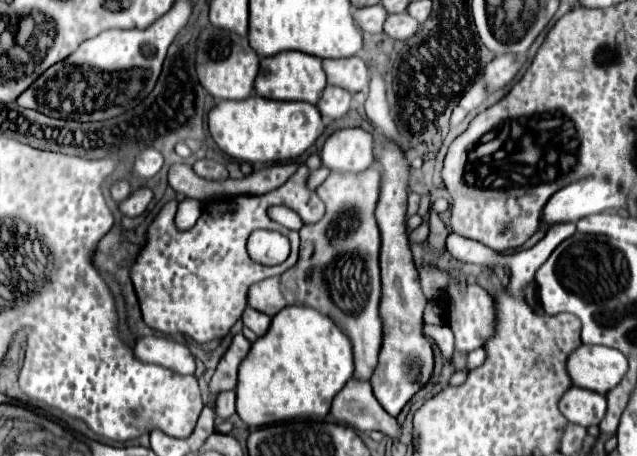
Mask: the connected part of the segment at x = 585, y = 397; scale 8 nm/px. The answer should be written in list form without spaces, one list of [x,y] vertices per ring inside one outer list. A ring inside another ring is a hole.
[[[571,388],[561,398],[561,412],[569,422],[579,426],[599,426],[607,414],[607,398],[593,390]]]

